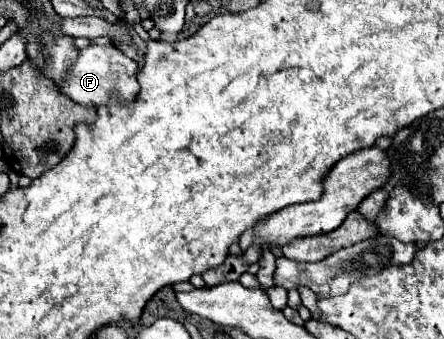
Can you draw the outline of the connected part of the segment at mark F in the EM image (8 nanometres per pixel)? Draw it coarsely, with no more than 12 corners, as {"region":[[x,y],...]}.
{"region":[[88,45],[58,87],[82,105],[138,95],[138,65],[114,45]]}

